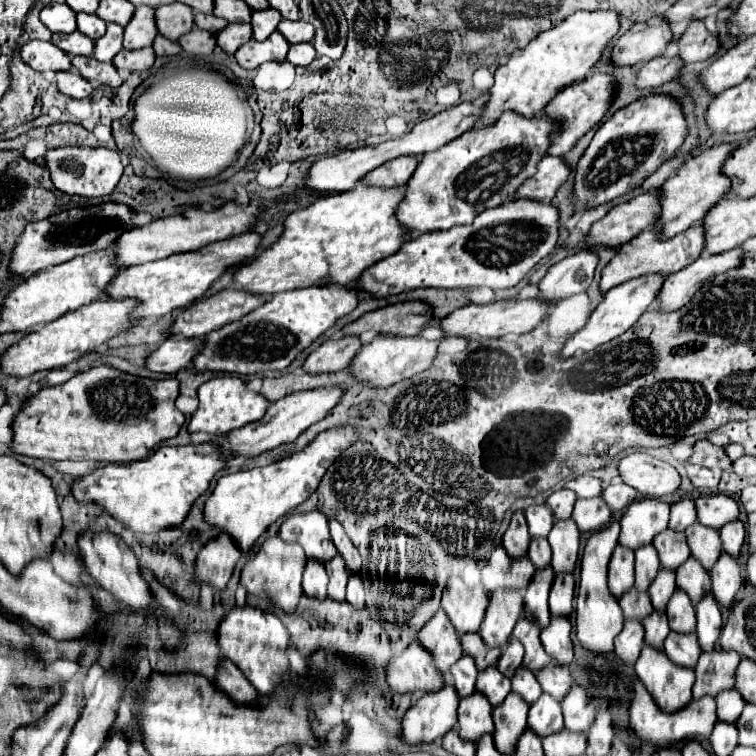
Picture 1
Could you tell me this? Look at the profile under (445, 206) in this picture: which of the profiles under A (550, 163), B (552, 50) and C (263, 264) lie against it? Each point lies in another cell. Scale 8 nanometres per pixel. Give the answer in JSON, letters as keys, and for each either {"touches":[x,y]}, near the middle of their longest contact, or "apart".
{"A":{"touches":[530,176]},"B":{"touches":[511,110]},"C":{"touches":[396,213]}}

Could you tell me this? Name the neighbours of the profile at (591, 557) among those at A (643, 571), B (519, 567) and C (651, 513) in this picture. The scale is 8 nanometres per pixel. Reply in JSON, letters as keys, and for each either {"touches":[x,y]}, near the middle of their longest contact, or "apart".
{"A":"apart","B":"apart","C":{"touches":[620,532]}}

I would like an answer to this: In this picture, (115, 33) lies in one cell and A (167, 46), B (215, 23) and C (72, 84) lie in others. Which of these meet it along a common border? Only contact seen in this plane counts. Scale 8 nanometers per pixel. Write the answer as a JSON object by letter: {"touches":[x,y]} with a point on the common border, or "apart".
{"A":"apart","B":"apart","C":"apart"}

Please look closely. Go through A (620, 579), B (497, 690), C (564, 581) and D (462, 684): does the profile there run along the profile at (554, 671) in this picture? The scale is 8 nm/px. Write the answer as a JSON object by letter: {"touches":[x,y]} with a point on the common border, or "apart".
{"A":"apart","B":"apart","C":"apart","D":"apart"}

